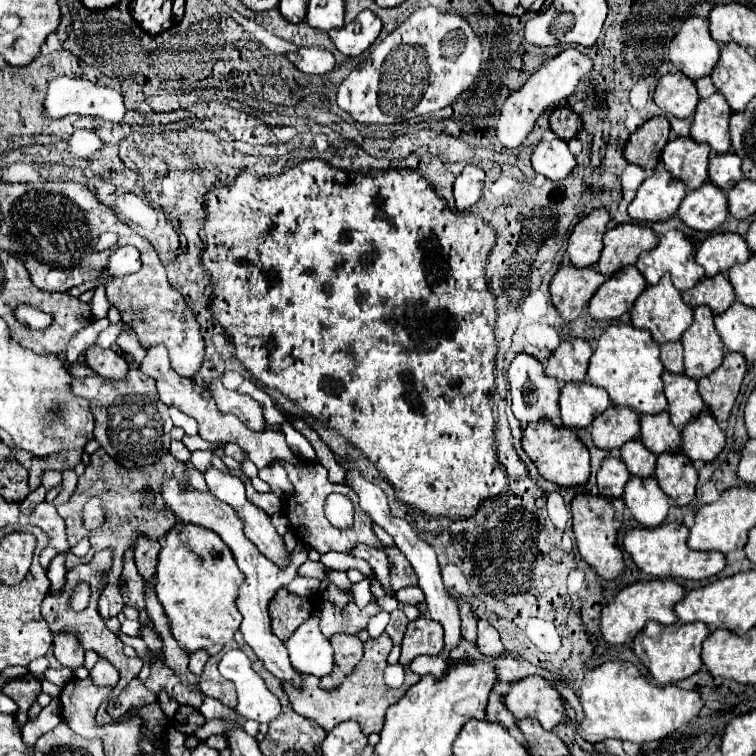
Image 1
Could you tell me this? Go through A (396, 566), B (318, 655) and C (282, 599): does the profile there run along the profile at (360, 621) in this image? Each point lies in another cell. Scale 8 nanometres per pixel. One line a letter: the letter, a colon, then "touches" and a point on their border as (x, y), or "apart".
A: apart
B: touches (319, 627)
C: touches (312, 606)

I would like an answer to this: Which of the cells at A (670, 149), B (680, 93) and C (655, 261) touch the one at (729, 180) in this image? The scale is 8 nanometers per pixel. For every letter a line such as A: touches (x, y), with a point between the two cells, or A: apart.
A: touches (707, 166)
B: apart
C: apart

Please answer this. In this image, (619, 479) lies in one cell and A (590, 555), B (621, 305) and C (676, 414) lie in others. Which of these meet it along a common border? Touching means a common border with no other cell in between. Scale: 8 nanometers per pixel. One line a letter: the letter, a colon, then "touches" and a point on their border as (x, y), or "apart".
A: touches (609, 497)
B: apart
C: apart

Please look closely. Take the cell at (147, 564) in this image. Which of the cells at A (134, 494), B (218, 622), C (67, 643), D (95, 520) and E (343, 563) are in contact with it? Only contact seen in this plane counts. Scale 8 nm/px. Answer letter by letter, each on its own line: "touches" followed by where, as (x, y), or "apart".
A: touches (147, 539)
B: touches (157, 561)
C: apart
D: apart
E: apart

